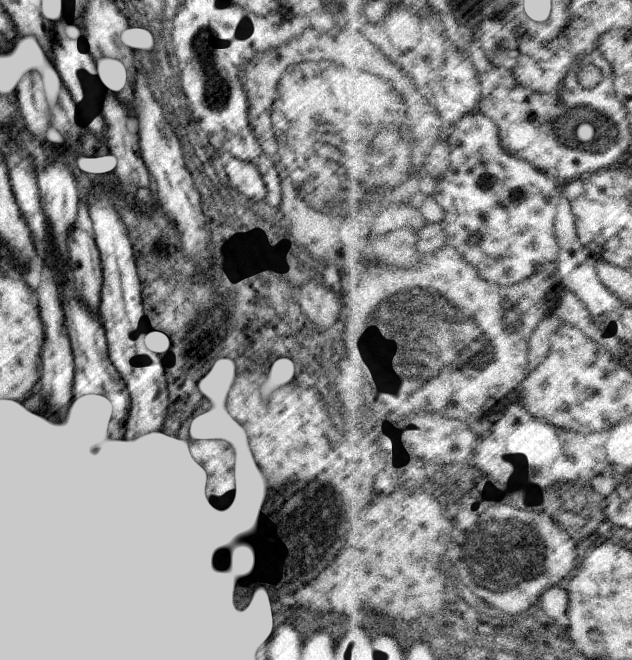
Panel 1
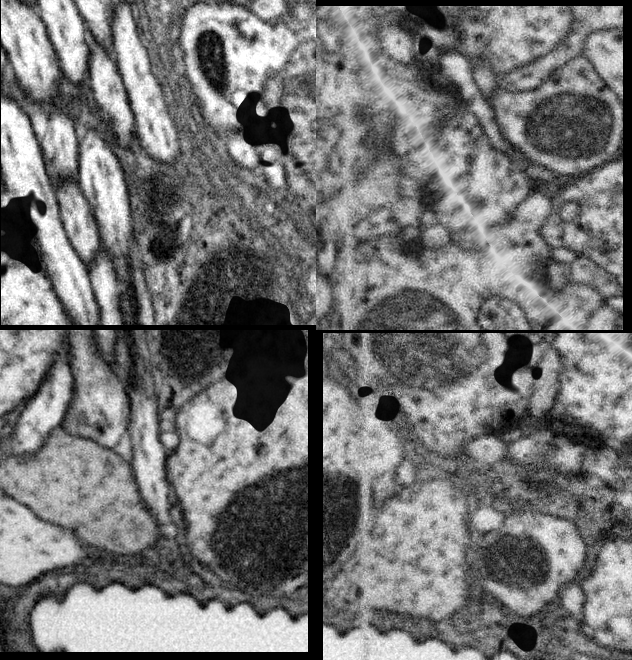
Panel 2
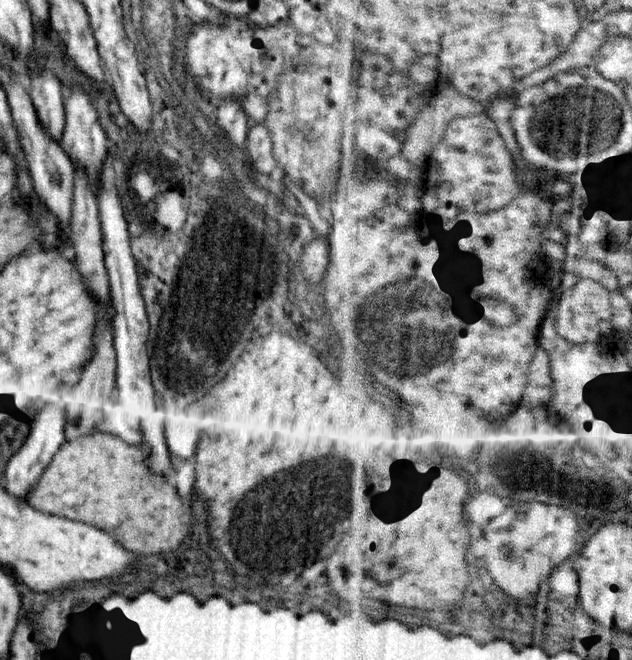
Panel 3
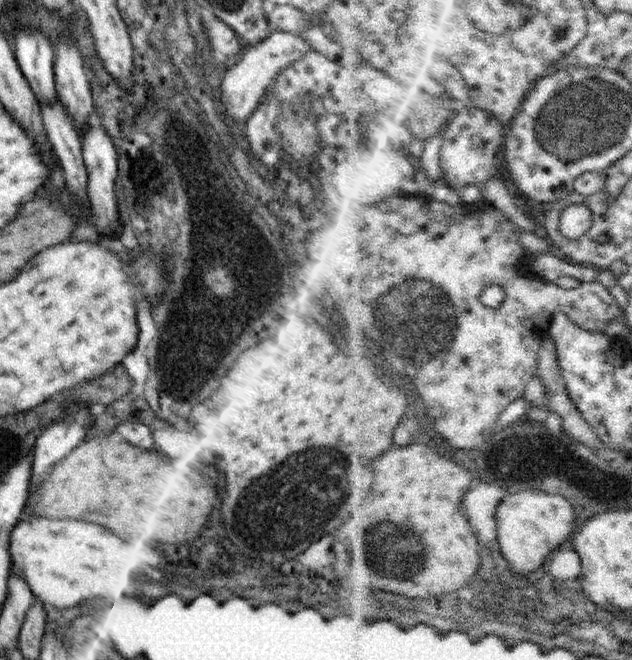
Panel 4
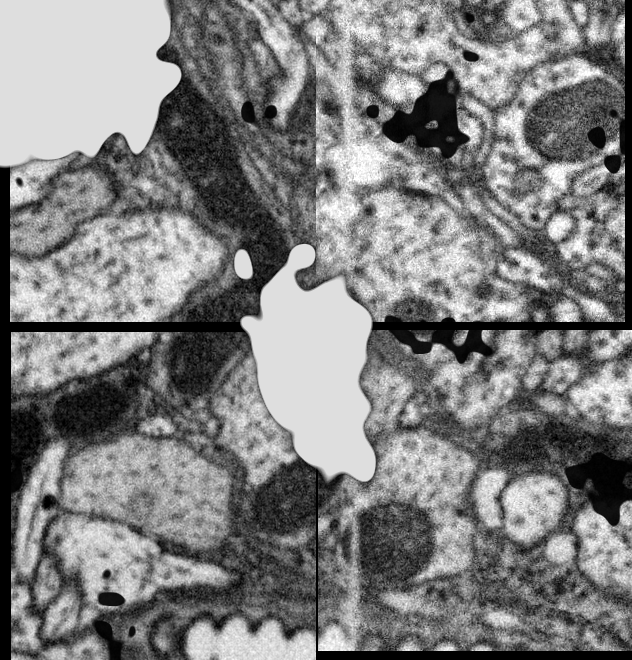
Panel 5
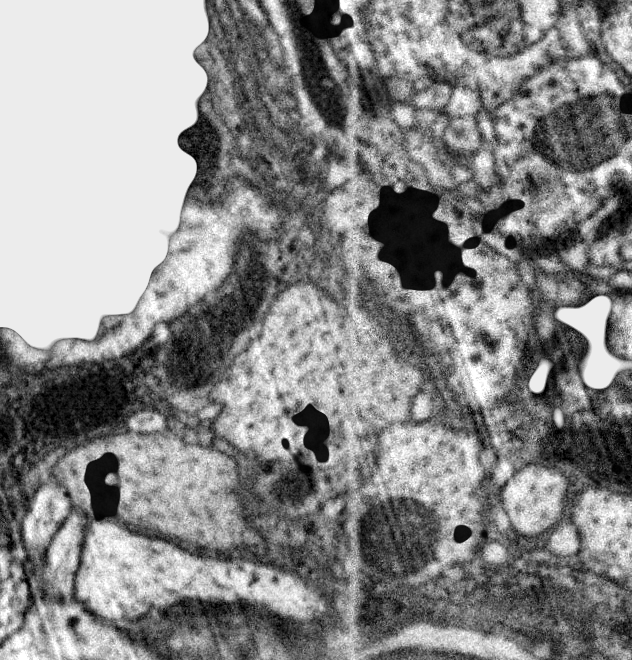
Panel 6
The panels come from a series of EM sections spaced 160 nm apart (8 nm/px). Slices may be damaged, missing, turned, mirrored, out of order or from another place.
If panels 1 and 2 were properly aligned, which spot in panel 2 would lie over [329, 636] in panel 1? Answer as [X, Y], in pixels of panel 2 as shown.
[340, 644]

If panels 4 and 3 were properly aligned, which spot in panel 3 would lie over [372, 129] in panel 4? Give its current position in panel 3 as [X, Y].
[367, 122]

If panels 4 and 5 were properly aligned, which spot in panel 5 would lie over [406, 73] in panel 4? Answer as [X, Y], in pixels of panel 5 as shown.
[399, 57]

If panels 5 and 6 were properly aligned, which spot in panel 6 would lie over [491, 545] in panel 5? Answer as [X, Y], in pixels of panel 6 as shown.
[489, 554]

